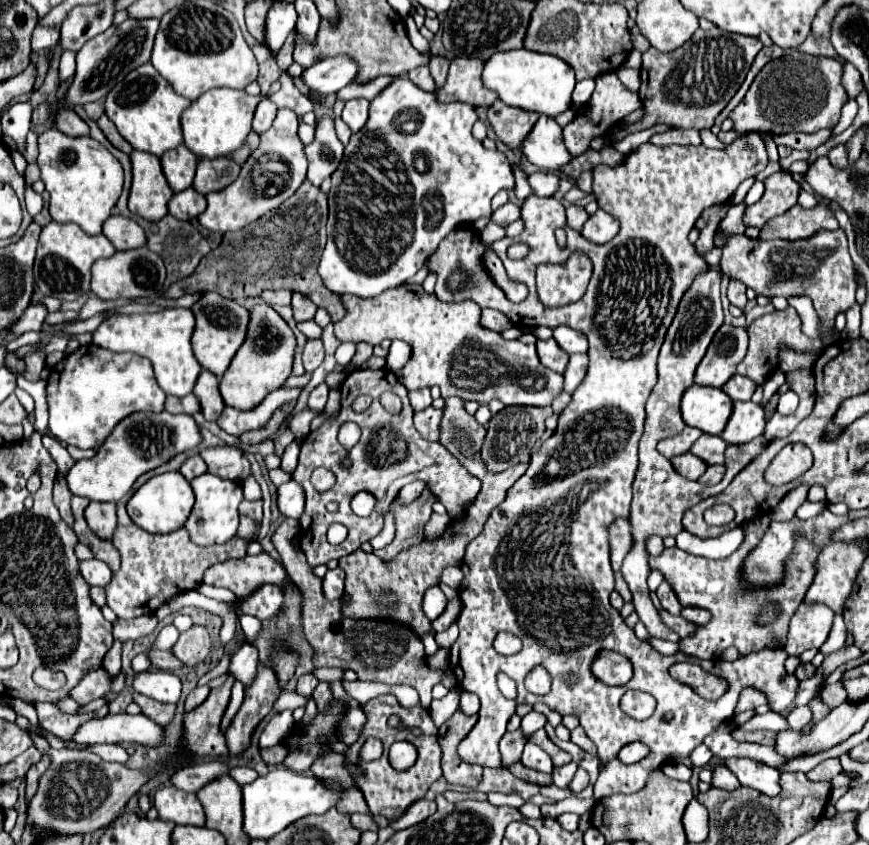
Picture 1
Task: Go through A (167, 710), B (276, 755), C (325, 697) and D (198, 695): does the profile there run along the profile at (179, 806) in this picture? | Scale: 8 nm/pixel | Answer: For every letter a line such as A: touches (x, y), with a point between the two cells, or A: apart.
A: apart
B: apart
C: apart
D: apart

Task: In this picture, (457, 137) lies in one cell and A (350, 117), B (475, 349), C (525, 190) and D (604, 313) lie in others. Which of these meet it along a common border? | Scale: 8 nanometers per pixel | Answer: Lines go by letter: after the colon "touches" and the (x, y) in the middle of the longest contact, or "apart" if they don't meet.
A: touches (365, 121)
B: touches (374, 296)
C: touches (513, 178)
D: touches (446, 236)

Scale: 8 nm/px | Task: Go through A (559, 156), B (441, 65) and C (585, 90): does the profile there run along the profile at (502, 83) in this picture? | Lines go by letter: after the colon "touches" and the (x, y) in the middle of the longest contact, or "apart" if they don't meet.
A: touches (546, 115)
B: apart
C: touches (571, 93)

